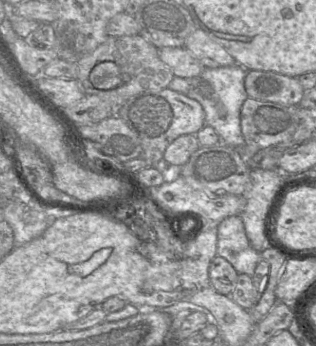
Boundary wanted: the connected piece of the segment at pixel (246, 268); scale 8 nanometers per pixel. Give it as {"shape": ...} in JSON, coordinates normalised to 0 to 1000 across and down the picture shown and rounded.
{"shape":[[[759,621],[718,627],[690,650],[687,737],[715,749],[753,792],[801,798],[823,731],[794,711]]]}

